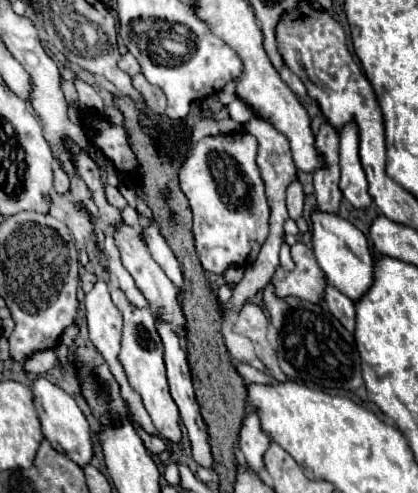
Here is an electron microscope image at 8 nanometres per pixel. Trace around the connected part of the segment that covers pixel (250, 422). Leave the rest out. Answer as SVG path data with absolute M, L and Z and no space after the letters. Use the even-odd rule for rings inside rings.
M249 412L247 418L241 424L241 432L239 432L239 450L243 454L243 460L249 464L249 468L253 472L261 472L265 468L263 462L263 454L269 448L271 440L269 436L261 430L259 418L255 412Z

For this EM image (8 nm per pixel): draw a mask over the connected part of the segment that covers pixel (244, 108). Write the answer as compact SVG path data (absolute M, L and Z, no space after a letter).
M235 98L227 108L229 108L231 118L233 118L235 122L239 122L239 124L245 124L245 122L253 116L253 112L249 110L249 106L247 106L243 100L239 100L239 98Z

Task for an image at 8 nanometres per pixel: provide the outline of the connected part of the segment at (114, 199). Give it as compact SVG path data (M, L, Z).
M105 186L105 196L107 196L107 200L109 200L109 204L113 204L117 210L123 210L125 206L127 206L127 200L123 198L123 194L115 188L115 186Z

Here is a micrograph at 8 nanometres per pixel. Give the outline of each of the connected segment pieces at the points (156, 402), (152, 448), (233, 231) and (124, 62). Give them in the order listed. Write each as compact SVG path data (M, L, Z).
M111 288L111 298L119 312L123 314L123 340L121 340L121 352L119 360L127 372L127 378L135 392L141 394L143 404L155 424L155 428L161 432L161 436L169 442L179 442L181 440L181 428L179 428L179 410L169 394L167 386L167 376L165 376L165 364L163 364L163 348L161 348L161 338L157 336L155 328L155 316L147 308L135 308L125 292L121 288Z
M135 422L135 426L137 426L137 432L139 432L141 440L145 442L147 450L149 450L151 454L161 454L161 452L167 448L167 444L165 444L161 438L157 438L157 436L149 436L147 432L143 432L143 428L141 428L137 422Z
M249 132L231 136L205 136L179 170L181 190L193 210L193 236L197 256L205 270L221 274L227 266L249 266L269 234L269 204L255 164L257 140Z
M129 52L121 58L119 68L121 68L123 72L127 72L129 76L135 76L135 74L141 70L141 68L139 68L139 62L137 62L137 60L135 60L135 56L133 56L133 54L129 54Z

